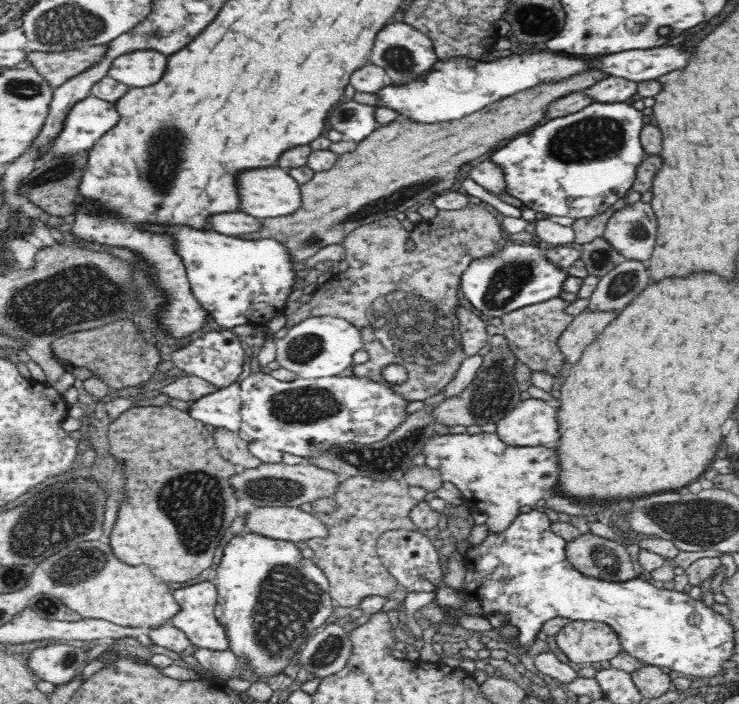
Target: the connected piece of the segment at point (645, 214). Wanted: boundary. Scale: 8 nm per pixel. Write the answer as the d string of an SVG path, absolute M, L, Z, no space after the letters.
M642 201L625 206L617 210L606 224L604 240L607 240L625 260L648 260L652 256L656 236L658 234L658 222L651 207L651 203Z

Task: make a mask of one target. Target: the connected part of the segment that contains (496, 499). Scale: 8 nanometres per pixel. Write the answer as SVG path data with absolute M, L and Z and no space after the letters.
M479 433L471 434L446 434L446 436L434 436L430 438L426 444L424 444L424 448L421 452L424 457L426 457L426 467L436 470L441 476L443 482L452 482L458 488L458 490L462 493L462 499L466 506L472 512L480 512L484 513L488 516L488 520L486 525L488 525L488 532L490 533L499 533L504 529L507 529L508 526L511 525L511 522L520 514L520 509L523 506L536 507L536 504L539 500L544 498L544 494L546 492L552 492L556 490L558 485L558 458L556 458L557 454L554 449L545 448L545 447L514 447L508 444L505 444L503 441L500 441L500 437L498 437L498 433Z

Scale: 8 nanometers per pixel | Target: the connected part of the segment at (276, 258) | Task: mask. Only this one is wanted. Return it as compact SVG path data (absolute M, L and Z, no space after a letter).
M148 226L148 232L174 236L176 254L182 256L193 295L209 312L212 321L224 329L240 324L265 325L283 314L296 275L287 248L272 238L240 240L214 230L194 230L188 226Z

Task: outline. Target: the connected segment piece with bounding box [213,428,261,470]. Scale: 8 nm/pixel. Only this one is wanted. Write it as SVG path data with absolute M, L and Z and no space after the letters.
M216 428L213 436L221 456L238 469L252 470L260 466L261 461L251 454L250 448L246 446L237 432L231 432L226 428Z

